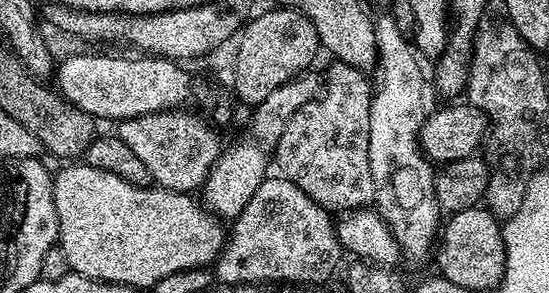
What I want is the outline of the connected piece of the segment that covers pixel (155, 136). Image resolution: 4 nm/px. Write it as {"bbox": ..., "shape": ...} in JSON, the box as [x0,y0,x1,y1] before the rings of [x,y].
{"bbox":[115,108,219,192],"shape":[[[178,108],[175,110],[160,110],[154,114],[143,114],[138,118],[126,118],[116,127],[115,133],[123,140],[123,144],[131,147],[131,152],[147,164],[147,172],[150,179],[156,185],[162,186],[164,190],[180,190],[182,192],[193,192],[204,183],[205,177],[213,166],[214,160],[219,153],[217,146],[217,134],[212,130],[214,127],[208,121],[204,122],[197,114],[192,114],[189,108]]]}

